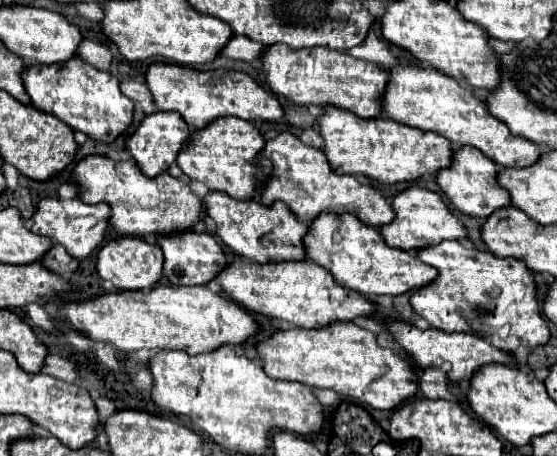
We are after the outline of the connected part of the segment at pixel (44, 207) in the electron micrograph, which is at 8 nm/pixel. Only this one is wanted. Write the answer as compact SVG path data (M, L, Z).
M43 198L39 202L39 208L33 214L33 226L31 232L47 236L53 244L61 244L75 256L77 260L87 258L103 240L105 228L107 228L107 218L109 218L109 206L107 204L97 204L89 206L83 204L79 198L69 200L55 200L55 198Z

